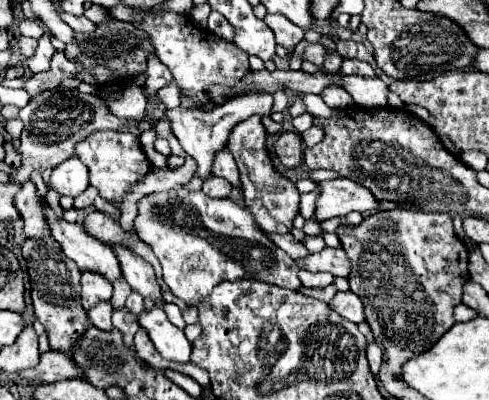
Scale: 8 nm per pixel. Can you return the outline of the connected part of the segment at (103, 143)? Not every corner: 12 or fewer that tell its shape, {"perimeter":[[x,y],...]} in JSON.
{"perimeter":[[94,131],[74,147],[106,201],[152,169],[136,131]]}

